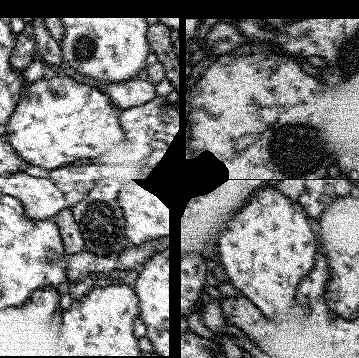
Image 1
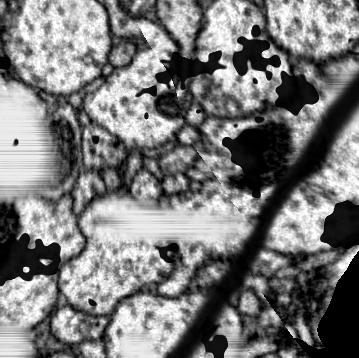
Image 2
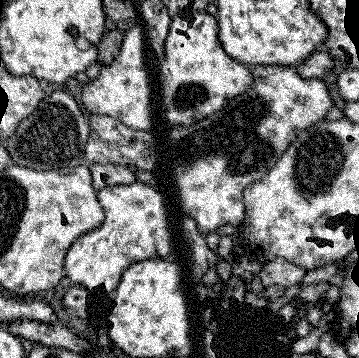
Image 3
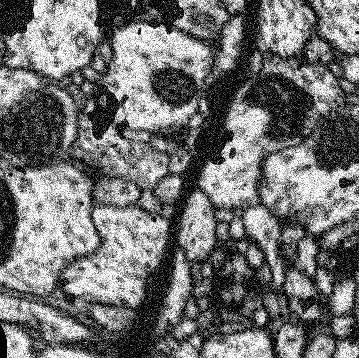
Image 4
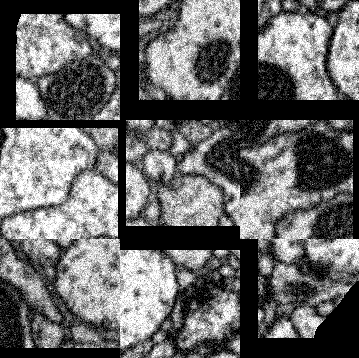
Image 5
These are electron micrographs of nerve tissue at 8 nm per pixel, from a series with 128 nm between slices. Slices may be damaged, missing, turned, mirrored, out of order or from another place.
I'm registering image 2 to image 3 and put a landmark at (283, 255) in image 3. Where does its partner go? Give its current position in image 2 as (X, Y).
(284, 226)

